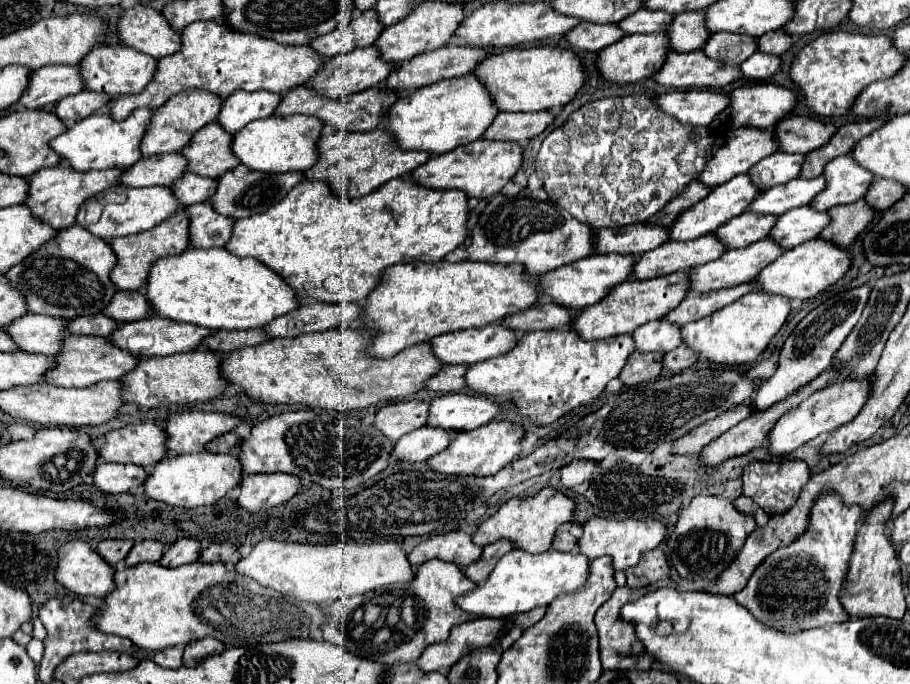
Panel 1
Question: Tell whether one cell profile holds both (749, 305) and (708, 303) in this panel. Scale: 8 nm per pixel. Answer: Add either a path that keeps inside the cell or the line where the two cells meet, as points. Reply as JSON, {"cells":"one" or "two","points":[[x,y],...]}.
{"cells":"two","points":[[681,327],[690,322],[701,320],[712,314],[712,312],[717,312],[733,304],[736,300],[743,298],[746,294],[752,293],[758,288]]}

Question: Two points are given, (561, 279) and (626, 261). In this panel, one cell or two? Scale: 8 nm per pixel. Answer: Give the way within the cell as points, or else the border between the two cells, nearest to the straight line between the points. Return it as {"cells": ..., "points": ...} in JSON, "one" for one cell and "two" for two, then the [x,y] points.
{"cells":"one","points":[[604,280]]}

